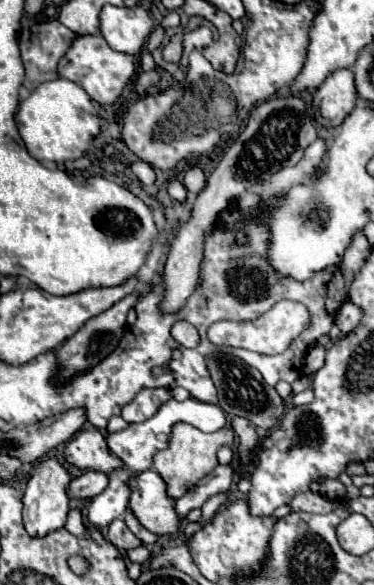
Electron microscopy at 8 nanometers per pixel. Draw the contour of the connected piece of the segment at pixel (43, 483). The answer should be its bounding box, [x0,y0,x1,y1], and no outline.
[24,459,70,537]

